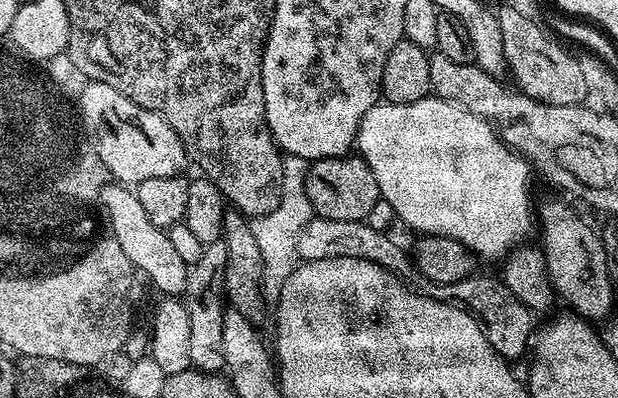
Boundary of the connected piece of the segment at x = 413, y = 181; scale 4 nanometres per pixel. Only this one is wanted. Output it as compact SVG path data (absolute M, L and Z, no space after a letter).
M432 94L419 102L410 104L391 104L378 102L374 108L363 114L361 125L357 131L355 141L356 151L371 166L371 174L375 174L375 182L379 182L381 200L393 207L393 212L405 224L410 224L417 234L430 236L446 236L455 238L461 245L468 248L476 257L485 260L500 261L514 247L521 235L529 228L529 176L531 177L531 165L524 156L518 156L504 140L501 139L496 127L482 116L477 116L471 110L457 104L454 100L443 100Z

